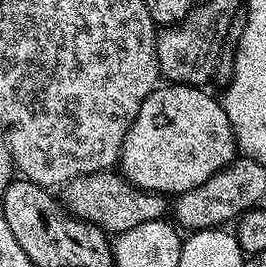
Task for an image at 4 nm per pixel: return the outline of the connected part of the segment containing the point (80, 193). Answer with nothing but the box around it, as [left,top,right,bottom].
[61,170,169,236]

